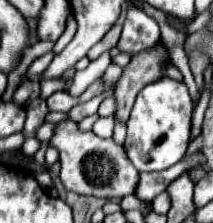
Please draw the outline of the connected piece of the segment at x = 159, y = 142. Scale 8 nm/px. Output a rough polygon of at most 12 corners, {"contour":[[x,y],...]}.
{"contour":[[184,82],[140,90],[124,142],[140,172],[184,158],[194,104]]}

